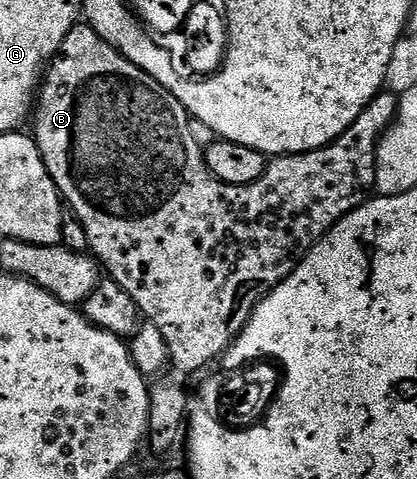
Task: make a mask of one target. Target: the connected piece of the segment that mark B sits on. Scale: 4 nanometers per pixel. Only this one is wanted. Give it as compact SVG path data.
M77 25L70 29L70 33L66 33L66 41L62 41L58 53L50 61L38 91L38 98L34 103L34 123L36 119L34 138L42 161L54 185L60 191L61 200L67 204L70 211L72 206L71 214L86 229L88 251L98 260L107 278L122 289L126 289L126 293L130 293L130 297L140 308L143 318L157 326L166 339L171 355L170 374L172 373L174 378L184 379L187 375L210 366L215 359L217 362L235 339L243 333L257 305L279 283L284 283L286 277L294 273L294 269L298 269L298 265L306 257L306 253L310 253L312 246L326 235L332 226L342 221L342 217L346 217L351 211L368 202L376 186L376 150L380 144L380 137L388 130L400 108L399 98L395 94L392 96L390 91L385 89L376 95L374 101L366 105L358 121L354 121L354 125L350 125L350 129L346 129L346 133L342 133L342 137L338 137L334 142L301 155L281 155L273 158L262 173L262 177L258 177L258 181L245 187L235 187L213 177L208 162L204 160L205 148L202 143L200 147L195 133L192 132L193 124L190 122L188 111L177 101L173 92L167 91L158 80L147 75L142 69L138 69L138 65L131 63L121 51L115 51L93 27Z

